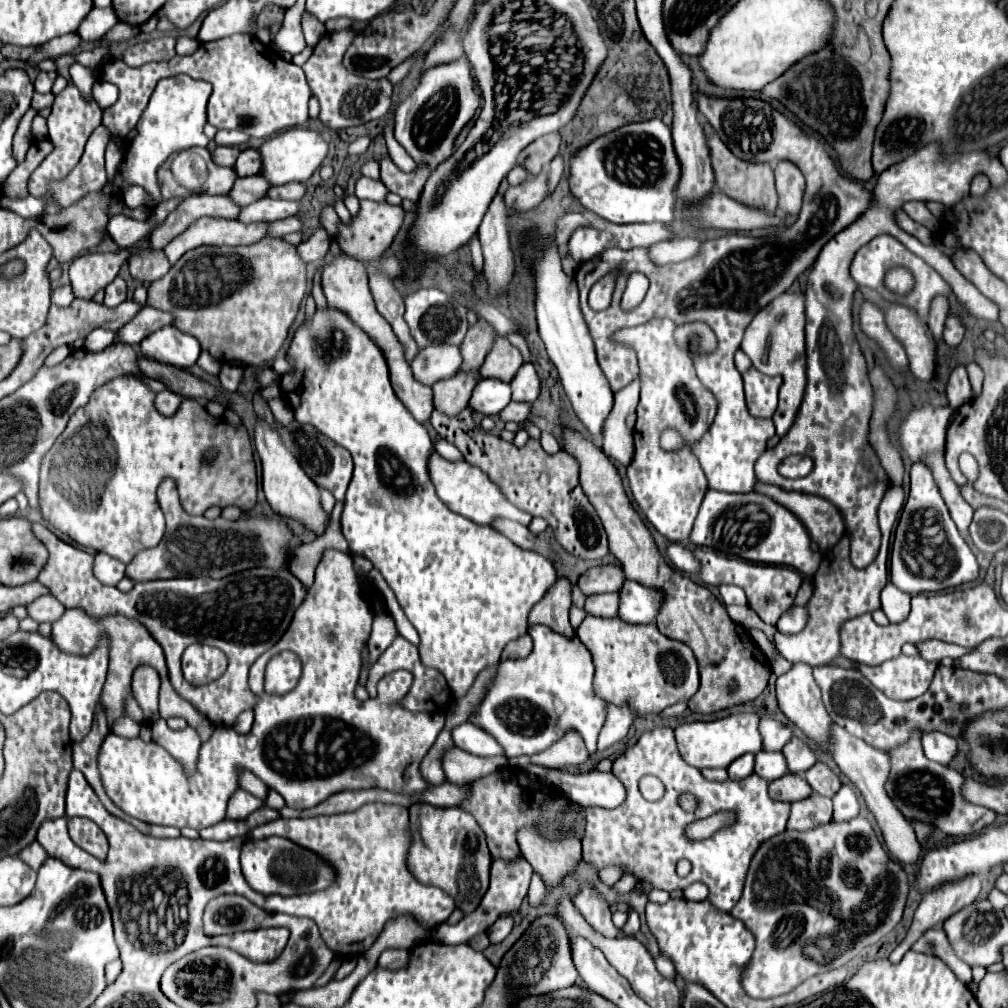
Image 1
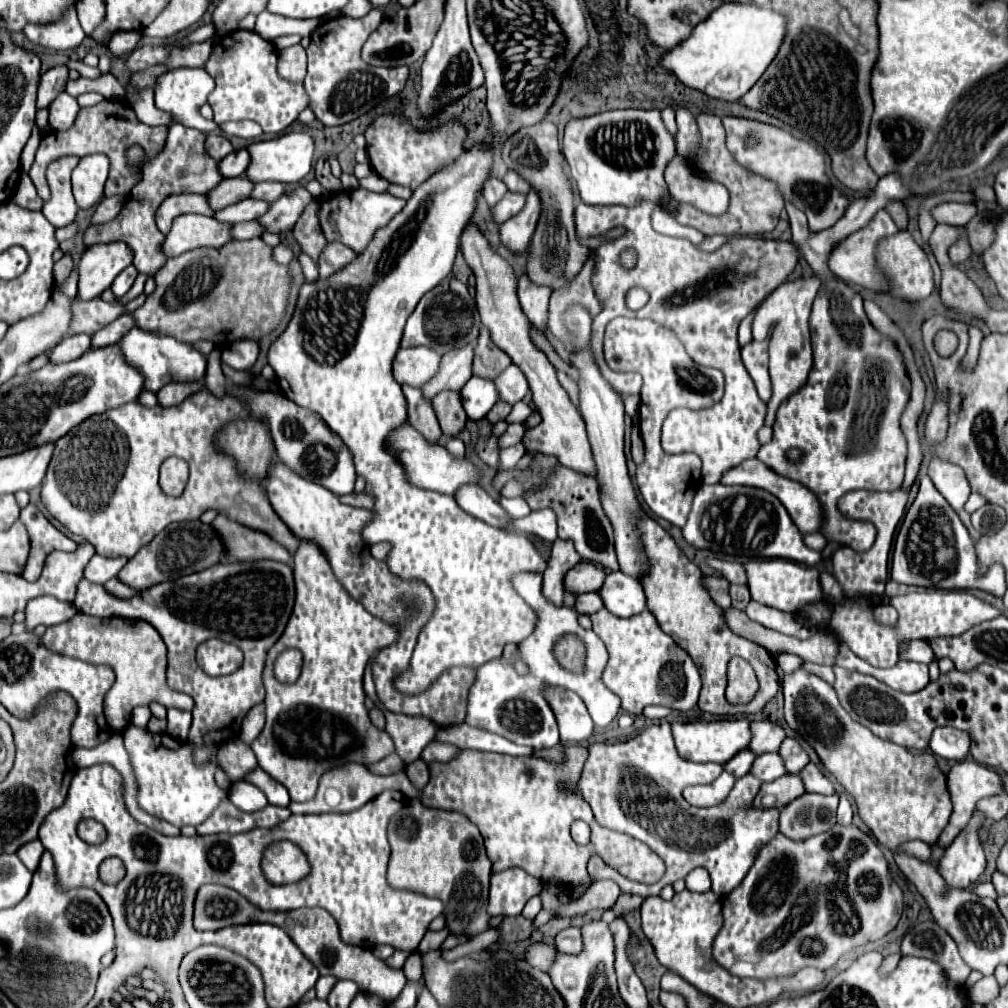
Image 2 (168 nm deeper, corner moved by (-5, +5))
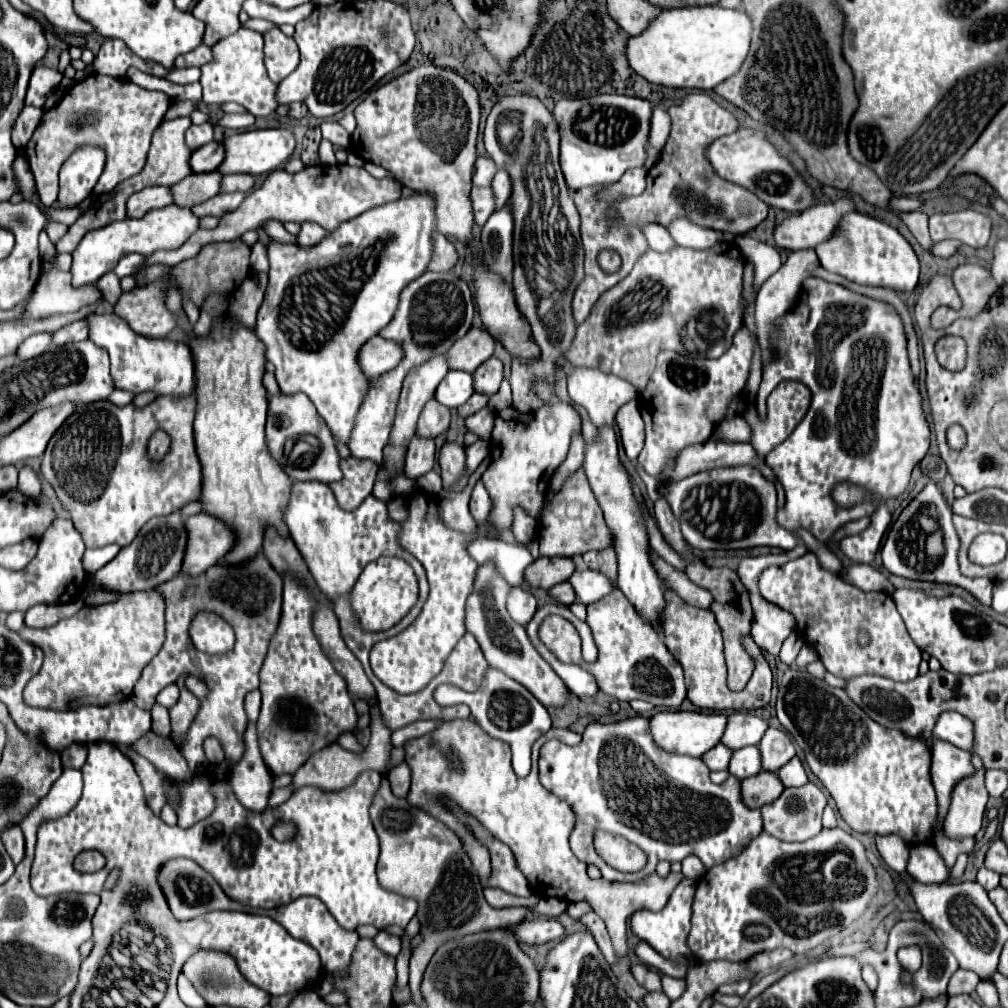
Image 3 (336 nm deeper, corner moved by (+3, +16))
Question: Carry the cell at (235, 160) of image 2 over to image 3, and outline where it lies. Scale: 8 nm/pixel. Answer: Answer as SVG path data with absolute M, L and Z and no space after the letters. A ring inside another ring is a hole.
M211 142L193 152L191 166L193 172L213 172L219 168L223 160L225 160L225 146L221 142Z

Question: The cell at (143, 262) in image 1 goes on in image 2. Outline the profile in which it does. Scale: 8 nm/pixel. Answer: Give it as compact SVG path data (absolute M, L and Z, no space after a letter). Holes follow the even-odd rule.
M181 123L171 125L165 149L143 167L143 179L127 195L119 217L115 217L109 223L103 223L103 225L91 225L83 233L85 247L97 245L97 243L123 241L135 251L133 265L137 267L139 273L151 273L151 275L157 273L167 261L167 257L161 253L161 243L163 243L165 235L161 235L161 231L157 231L157 227L155 227L155 211L161 205L161 201L167 199L169 195L175 195L175 193L207 193L209 189L213 189L221 181L221 175L217 171L217 161L205 155L203 143L205 143L205 133L191 129L191 127L183 127ZM191 155L205 155L207 167L203 173L189 171L187 159Z

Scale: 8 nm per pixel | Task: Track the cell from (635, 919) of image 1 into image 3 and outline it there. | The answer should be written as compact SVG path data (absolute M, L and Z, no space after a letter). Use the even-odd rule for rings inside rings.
M595 912L585 914L585 916L581 918L581 922L583 922L585 928L595 936L595 940L597 940L597 944L599 944L605 960L607 960L611 966L615 966L615 964L617 964L617 956L615 956L613 944L611 944L611 940L609 940L609 932L607 932L607 928L605 928L605 922L603 922Z

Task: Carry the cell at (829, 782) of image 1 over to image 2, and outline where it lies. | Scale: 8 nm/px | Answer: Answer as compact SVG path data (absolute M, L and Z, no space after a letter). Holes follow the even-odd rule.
M813 763L805 765L805 769L799 775L801 775L801 781L803 781L807 793L819 793L819 795L833 795L835 793L831 781Z

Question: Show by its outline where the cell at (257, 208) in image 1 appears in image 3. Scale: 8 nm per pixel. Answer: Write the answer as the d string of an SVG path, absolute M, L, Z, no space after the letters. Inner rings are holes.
M233 192L233 194L217 194L217 196L209 198L207 202L193 206L191 210L193 210L195 216L199 216L199 218L203 218L203 216L207 216L207 214L221 218L225 212L237 210L237 208L241 206L243 200L245 200L245 194L241 194L241 192Z

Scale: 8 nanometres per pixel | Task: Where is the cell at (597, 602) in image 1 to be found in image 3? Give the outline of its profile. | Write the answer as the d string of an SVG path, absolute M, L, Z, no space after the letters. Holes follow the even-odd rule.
M561 582L561 584L553 586L553 588L549 590L549 594L551 594L555 600L559 600L561 604L565 604L565 606L569 606L569 604L573 604L573 602L577 600L577 594L573 592L573 586L571 586L569 582Z

